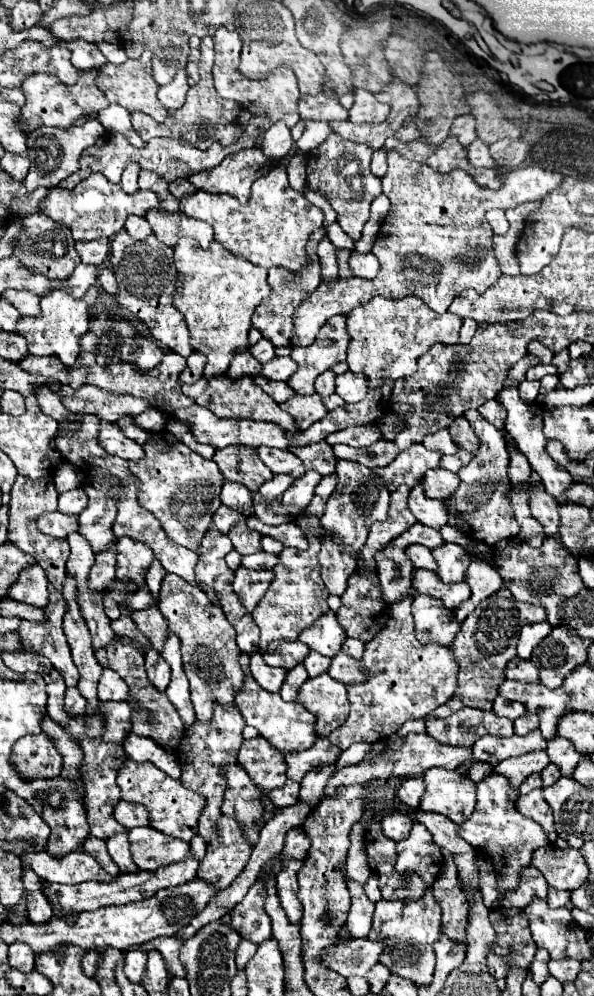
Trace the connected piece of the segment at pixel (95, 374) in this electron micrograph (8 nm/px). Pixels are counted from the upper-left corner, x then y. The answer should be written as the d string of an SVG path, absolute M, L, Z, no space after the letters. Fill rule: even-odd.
M166 352L160 360L160 364L152 370L138 370L138 366L132 366L128 362L120 362L120 364L110 364L110 366L80 366L80 368L68 368L62 362L58 362L58 358L54 356L46 356L46 358L38 358L38 356L28 356L22 362L18 362L26 372L30 374L42 374L42 376L50 376L56 380L62 380L62 384L70 384L74 390L78 390L84 384L90 386L98 386L102 390L108 390L112 394L130 394L134 398L160 398L166 400L170 404L170 410L180 410L180 408L188 408L194 404L194 400L186 394L182 394L180 386L178 386L178 374L186 368L186 360L180 354L174 352Z

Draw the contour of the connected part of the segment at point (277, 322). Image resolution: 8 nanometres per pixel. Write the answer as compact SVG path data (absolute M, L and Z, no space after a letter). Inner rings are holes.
M324 226L314 230L314 234L310 234L308 238L308 266L298 270L298 272L290 272L286 268L270 268L268 270L268 284L272 288L272 294L260 302L254 318L252 318L252 326L258 328L262 332L262 336L266 340L270 340L274 346L290 346L290 330L292 328L292 314L298 306L298 302L302 302L302 298L306 298L306 294L312 294L318 284L320 284L320 264L318 264L318 256L316 256L316 250L318 250L318 244L320 240L326 236L326 230Z

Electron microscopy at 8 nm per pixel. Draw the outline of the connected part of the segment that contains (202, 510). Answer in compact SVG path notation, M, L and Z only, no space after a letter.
M160 432L152 434L142 446L146 452L144 460L128 462L132 476L140 482L138 502L148 512L152 512L166 534L184 548L198 550L204 538L214 510L220 506L220 490L224 478L214 460L206 460L182 444L174 434Z

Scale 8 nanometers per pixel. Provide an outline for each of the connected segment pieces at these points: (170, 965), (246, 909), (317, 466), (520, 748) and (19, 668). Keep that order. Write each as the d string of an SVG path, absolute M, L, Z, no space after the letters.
M154 938L150 942L144 942L142 946L138 946L142 952L160 952L164 962L166 962L166 970L170 970L172 976L176 978L184 978L186 976L186 968L180 962L180 948L182 948L182 940L178 938Z
M256 882L244 900L234 906L230 912L232 916L232 928L246 940L260 944L264 940L270 940L272 930L270 930L270 916L264 910L264 900L266 900L266 890L264 882Z
M318 442L314 446L304 446L302 450L290 450L294 452L306 468L318 470L322 476L332 474L336 468L336 456L332 452L332 446L326 442Z
M534 730L526 736L508 736L508 738L498 738L498 736L484 736L480 738L474 746L474 758L478 762L486 762L492 768L512 756L520 756L532 750L544 750L546 748L546 740L542 738L540 730Z
M24 650L2 652L2 660L10 670L14 670L18 674L26 674L26 672L46 674L52 668L50 662L46 658L42 658L40 654L30 654L30 652L24 652Z

